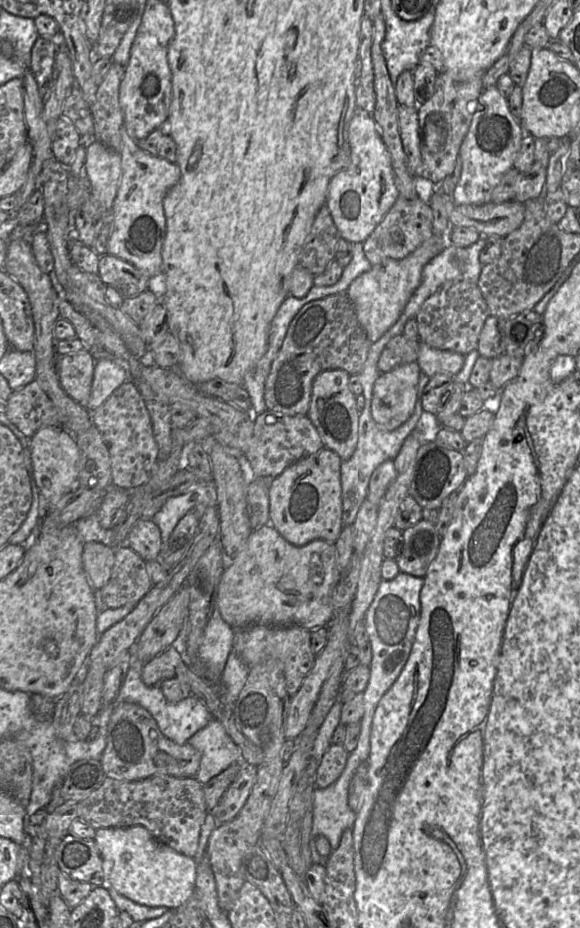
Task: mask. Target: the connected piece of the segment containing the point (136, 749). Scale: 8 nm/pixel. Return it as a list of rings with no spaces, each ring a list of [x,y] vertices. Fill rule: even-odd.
[[[125,702],[114,708],[110,717],[107,745],[101,764],[106,777],[137,781],[152,776],[194,777],[200,767],[201,754],[192,745],[177,744],[168,739],[144,707]]]

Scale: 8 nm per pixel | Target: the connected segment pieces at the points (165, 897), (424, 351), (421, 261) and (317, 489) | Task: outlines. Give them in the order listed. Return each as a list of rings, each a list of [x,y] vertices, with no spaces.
[[[143,826],[97,829],[94,841],[103,860],[105,883],[142,905],[170,909],[184,904],[194,893],[197,863],[156,840]]]
[[[420,342],[417,363],[429,378],[437,374],[457,375],[463,368],[465,356],[452,351],[438,350]]]
[[[434,233],[407,257],[372,266],[369,271],[353,280],[348,287],[347,295],[360,326],[372,343],[378,341],[396,323],[420,285],[425,265],[449,245],[452,243],[448,234]]]
[[[324,447],[317,454],[303,458],[286,468],[269,484],[270,524],[288,543],[296,547],[302,547],[317,539],[336,543],[343,528],[341,463],[342,460],[335,452]]]

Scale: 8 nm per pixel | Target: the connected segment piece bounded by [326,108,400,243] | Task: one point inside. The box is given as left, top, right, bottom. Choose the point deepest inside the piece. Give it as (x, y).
(359, 196)

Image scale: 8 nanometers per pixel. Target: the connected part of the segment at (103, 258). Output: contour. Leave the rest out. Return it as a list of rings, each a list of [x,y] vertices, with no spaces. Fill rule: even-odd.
[[[109,253],[99,256],[98,275],[105,285],[114,287],[124,297],[136,296],[149,289],[149,277]]]

